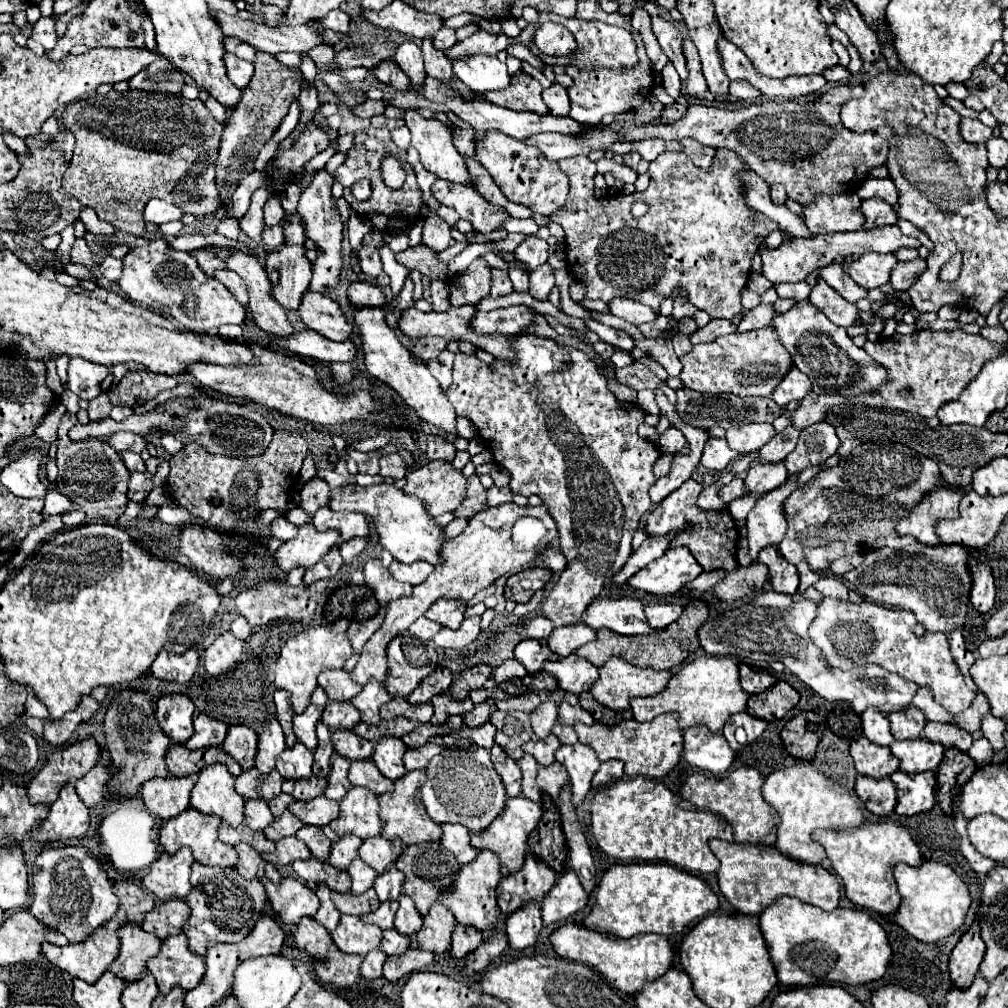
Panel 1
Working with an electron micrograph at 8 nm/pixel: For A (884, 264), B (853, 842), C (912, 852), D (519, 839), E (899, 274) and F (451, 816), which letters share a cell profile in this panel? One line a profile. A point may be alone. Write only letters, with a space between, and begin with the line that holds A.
A
B C
D
E
F

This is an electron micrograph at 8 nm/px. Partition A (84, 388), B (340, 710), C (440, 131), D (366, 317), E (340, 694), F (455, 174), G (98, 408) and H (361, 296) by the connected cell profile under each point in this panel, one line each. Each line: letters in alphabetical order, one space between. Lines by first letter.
A
B
C F
D
E
G
H

